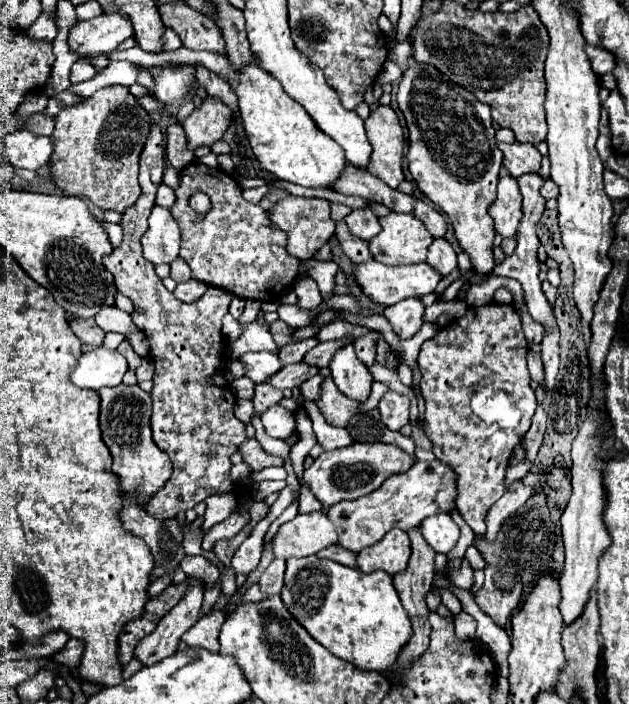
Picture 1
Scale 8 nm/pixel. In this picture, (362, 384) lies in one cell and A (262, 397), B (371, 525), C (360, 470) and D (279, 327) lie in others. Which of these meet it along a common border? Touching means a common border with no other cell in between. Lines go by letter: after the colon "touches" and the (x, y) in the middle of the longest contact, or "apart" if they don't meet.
A: apart
B: apart
C: apart
D: apart

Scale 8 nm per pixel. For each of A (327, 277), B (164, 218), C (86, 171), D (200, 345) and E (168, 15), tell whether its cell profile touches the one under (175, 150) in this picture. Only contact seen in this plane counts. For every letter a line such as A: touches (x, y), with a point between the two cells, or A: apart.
A: apart
B: apart
C: apart
D: touches (164, 155)
E: apart

